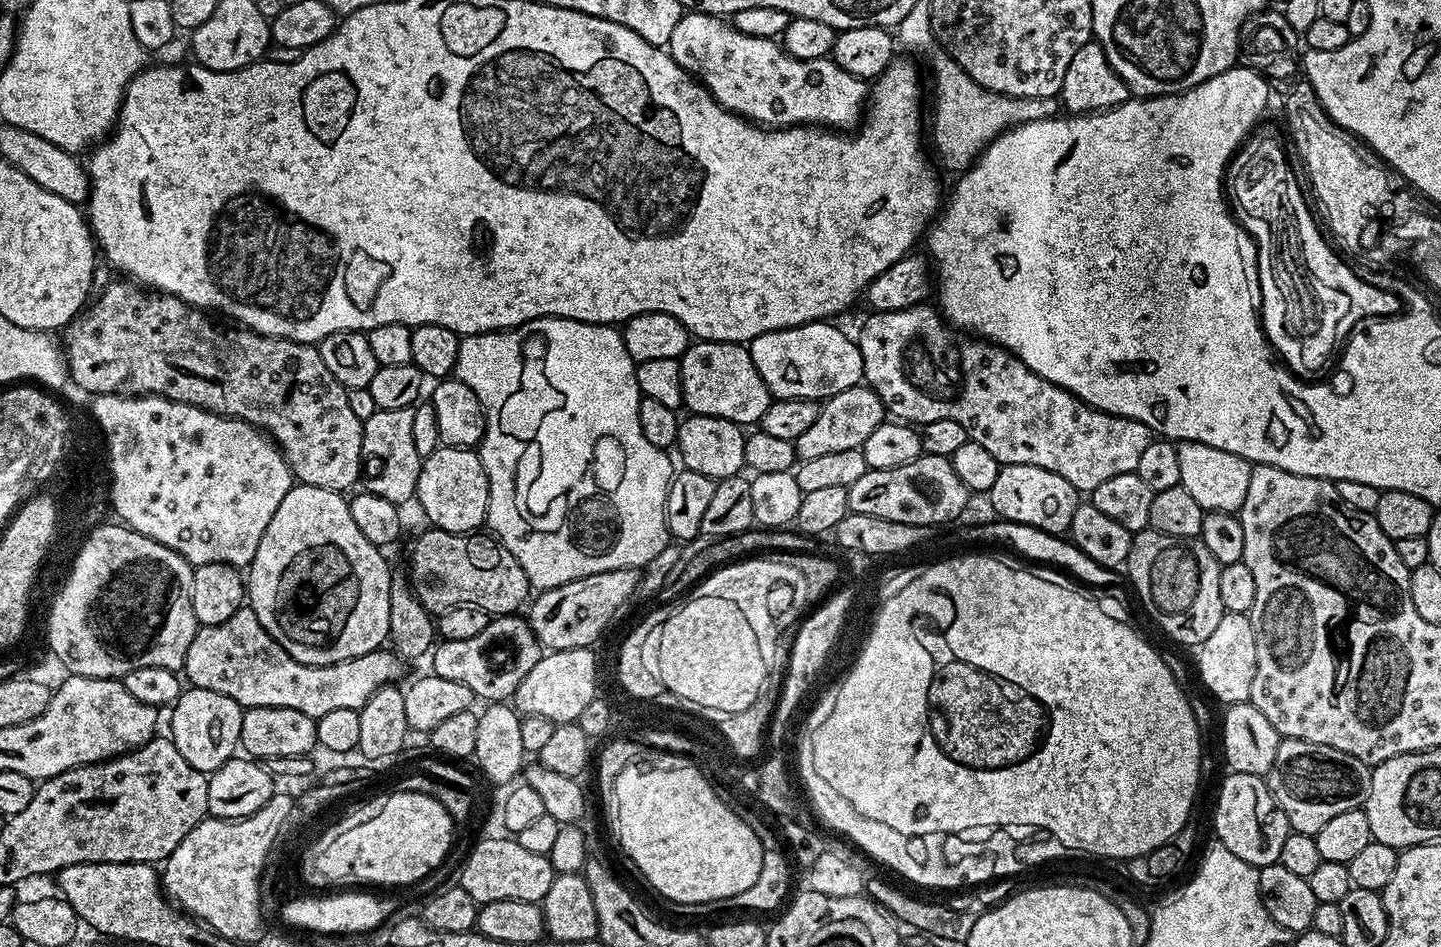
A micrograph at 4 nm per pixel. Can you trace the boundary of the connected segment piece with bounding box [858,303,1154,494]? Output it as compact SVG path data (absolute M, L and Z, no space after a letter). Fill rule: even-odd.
M927 303L916 304L913 308L906 310L894 310L893 312L872 312L869 320L860 328L858 343L862 354L862 366L864 367L863 383L869 388L873 388L878 394L878 398L884 403L885 409L892 412L897 421L907 422L913 426L919 426L926 422L938 422L938 418L950 418L952 422L958 422L968 431L968 439L978 442L978 446L984 447L990 454L994 454L996 461L1001 464L1029 464L1030 466L1042 466L1042 470L1050 470L1054 474L1062 474L1070 486L1074 486L1077 493L1091 494L1106 482L1106 478L1118 478L1118 474L1130 474L1136 470L1140 455L1146 451L1146 446L1154 439L1154 434L1145 424L1130 418L1122 418L1114 414L1100 412L1092 408L1086 402L1078 399L1073 392L1068 392L1064 388L1058 387L1054 382L1046 382L1038 374L1031 372L1021 360L1017 360L1011 352L1001 350L988 342L981 342L976 338L969 338L959 331L953 330L942 319L941 313L935 307L928 308Z

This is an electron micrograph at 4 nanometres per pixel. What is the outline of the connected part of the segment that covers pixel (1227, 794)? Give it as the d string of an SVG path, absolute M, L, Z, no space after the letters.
M1232 772L1221 782L1220 793L1216 796L1215 839L1226 846L1230 854L1238 854L1242 862L1257 870L1275 864L1280 859L1282 842L1286 842L1289 831L1286 814L1274 802L1265 777Z

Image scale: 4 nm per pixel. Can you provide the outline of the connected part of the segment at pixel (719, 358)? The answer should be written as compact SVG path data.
M697 339L679 357L683 407L694 416L726 418L741 426L756 426L774 399L744 344Z

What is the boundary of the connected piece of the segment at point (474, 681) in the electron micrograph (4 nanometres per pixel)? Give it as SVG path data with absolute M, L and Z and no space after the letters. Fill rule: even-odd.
M509 614L489 619L486 630L481 630L479 634L474 634L474 638L465 640L444 640L437 643L430 653L432 660L431 671L442 678L450 678L454 682L462 682L470 686L473 697L484 699L484 702L504 702L515 697L518 686L530 670L539 662L542 649L538 638L533 634L527 619L520 614Z

